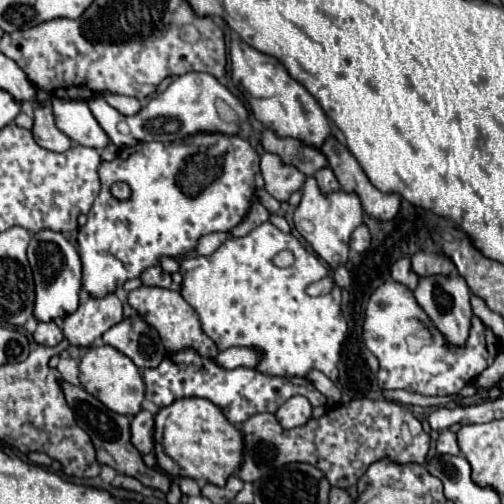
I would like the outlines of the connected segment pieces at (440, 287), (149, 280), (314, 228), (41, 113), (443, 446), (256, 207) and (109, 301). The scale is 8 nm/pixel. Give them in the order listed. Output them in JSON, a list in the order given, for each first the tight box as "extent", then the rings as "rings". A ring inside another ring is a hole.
[{"extent":[415,276,473,346],"rings":[[[423,276],[419,278],[419,284],[415,288],[415,298],[419,302],[419,306],[429,314],[429,318],[433,320],[433,324],[447,336],[447,340],[455,346],[461,346],[461,342],[465,342],[467,334],[469,334],[469,322],[473,316],[471,304],[469,304],[469,286],[465,282],[463,276]]]},{"extent":[141,266,171,288],"rings":[[[153,266],[149,270],[145,270],[141,274],[141,282],[145,286],[161,286],[161,288],[169,288],[171,286],[171,274],[161,270],[161,266]]]},{"extent":[293,176,363,268],"rings":[[[313,176],[307,178],[305,186],[303,186],[303,198],[299,202],[299,206],[295,208],[293,214],[293,224],[297,228],[297,232],[313,246],[313,250],[331,266],[337,268],[341,264],[347,262],[347,254],[349,254],[349,238],[351,232],[363,224],[363,208],[359,202],[359,196],[355,192],[345,192],[345,190],[337,190],[337,192],[321,192],[317,180]]]},{"extent":[31,88,71,152],"rings":[[[35,88],[35,100],[33,100],[33,128],[31,134],[35,142],[47,150],[53,152],[65,152],[71,146],[71,140],[55,126],[55,118],[51,114],[51,106],[47,104],[51,100],[51,94]]]},{"extent":[437,430,459,454],"rings":[[[443,430],[439,434],[437,440],[437,452],[439,454],[459,454],[459,446],[457,446],[457,438],[451,430]]]},{"extent":[231,202,270,236],"rings":[[[255,202],[247,216],[245,216],[245,220],[243,220],[239,226],[235,226],[235,228],[231,230],[231,234],[233,234],[233,236],[245,236],[245,234],[249,234],[251,230],[255,230],[257,226],[261,226],[263,222],[268,221],[270,216],[270,212],[263,205]]]},{"extent":[63,292,123,346],"rings":[[[115,292],[103,298],[87,296],[73,314],[63,318],[63,334],[73,346],[93,346],[105,330],[123,320],[121,300]]]}]

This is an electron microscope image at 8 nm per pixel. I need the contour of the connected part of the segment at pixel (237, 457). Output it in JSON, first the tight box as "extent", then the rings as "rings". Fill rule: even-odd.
{"extent":[153,398,243,486],"rings":[[[179,398],[169,406],[161,406],[153,414],[153,438],[157,466],[177,478],[193,478],[223,486],[227,478],[241,466],[243,438],[241,430],[225,422],[225,416],[213,402],[205,398]]]}

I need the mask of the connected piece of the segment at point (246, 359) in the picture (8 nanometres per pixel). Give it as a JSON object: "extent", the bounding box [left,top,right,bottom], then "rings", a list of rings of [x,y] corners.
{"extent":[215,346,261,370],"rings":[[[233,346],[227,348],[223,352],[217,354],[215,362],[219,366],[225,366],[227,370],[245,366],[245,368],[255,368],[261,360],[261,350],[259,348],[251,348],[251,346]]]}

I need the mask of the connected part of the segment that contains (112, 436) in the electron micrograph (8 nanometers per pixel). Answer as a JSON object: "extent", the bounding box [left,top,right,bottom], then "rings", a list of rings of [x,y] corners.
{"extent":[59,380,169,492],"rings":[[[59,380],[59,384],[63,388],[67,404],[71,406],[71,410],[75,414],[77,426],[83,428],[89,434],[89,438],[93,442],[93,448],[97,452],[97,462],[99,464],[107,464],[107,466],[111,466],[119,474],[133,476],[141,484],[145,484],[149,488],[157,488],[161,492],[169,490],[167,474],[163,474],[163,472],[159,472],[155,468],[147,468],[143,464],[143,460],[141,460],[141,454],[137,454],[137,450],[133,450],[133,446],[129,446],[129,418],[127,416],[111,412],[105,404],[101,404],[97,398],[93,398],[89,392],[85,392],[81,386],[69,384],[67,380]]]}

